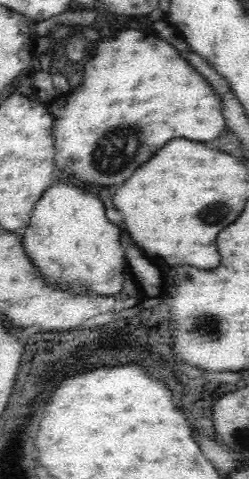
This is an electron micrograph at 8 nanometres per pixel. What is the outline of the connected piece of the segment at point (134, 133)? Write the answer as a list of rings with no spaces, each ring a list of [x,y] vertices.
[[[123,29],[113,39],[103,41],[97,47],[95,57],[85,63],[83,83],[79,89],[48,105],[55,123],[53,133],[57,139],[57,167],[79,181],[97,185],[127,181],[137,167],[149,161],[149,157],[153,157],[161,145],[175,137],[207,143],[217,139],[217,135],[223,131],[229,131],[223,117],[223,101],[209,81],[199,71],[195,71],[171,43],[157,37],[155,33],[143,33],[137,29]]]

